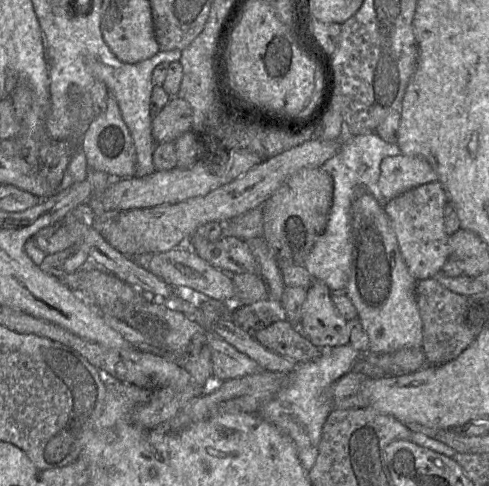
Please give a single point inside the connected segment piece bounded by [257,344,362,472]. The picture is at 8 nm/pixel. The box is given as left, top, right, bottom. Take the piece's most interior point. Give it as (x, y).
(300, 409)

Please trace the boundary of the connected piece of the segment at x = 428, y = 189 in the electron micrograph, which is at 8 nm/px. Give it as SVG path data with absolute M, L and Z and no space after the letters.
M434 181L411 188L385 204L401 255L417 280L435 277L450 257L449 235L444 226L444 208L447 203L443 185Z

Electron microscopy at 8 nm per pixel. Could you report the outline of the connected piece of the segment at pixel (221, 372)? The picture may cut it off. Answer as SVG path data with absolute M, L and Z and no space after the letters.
M209 333L207 339L215 380L227 381L263 370L254 360L214 333Z

